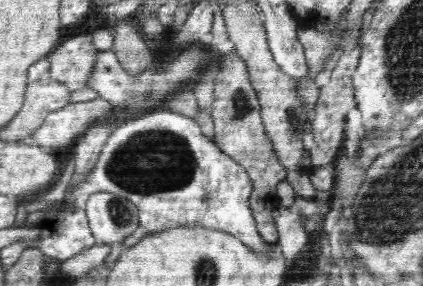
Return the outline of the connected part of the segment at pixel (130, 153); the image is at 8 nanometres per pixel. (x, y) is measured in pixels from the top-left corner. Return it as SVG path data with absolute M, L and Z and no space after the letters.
M157 108L145 112L144 115L119 122L109 136L107 144L103 146L97 164L91 170L86 182L67 191L60 209L69 212L70 209L83 207L89 196L96 192L111 192L135 205L138 208L140 227L147 233L163 232L171 227L203 226L227 232L238 238L253 252L269 255L271 244L261 237L251 212L249 202L253 192L251 178L237 161L217 147L213 139L203 135L199 123L194 118L169 109Z

